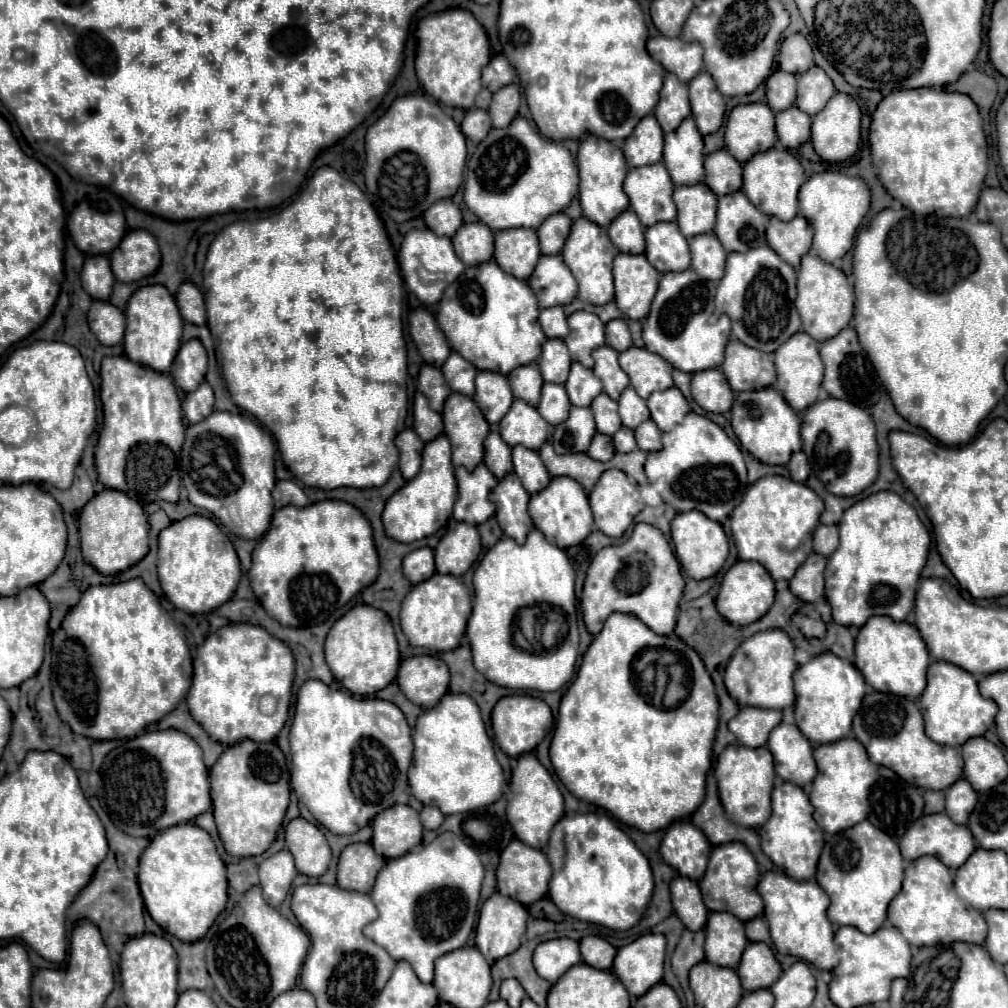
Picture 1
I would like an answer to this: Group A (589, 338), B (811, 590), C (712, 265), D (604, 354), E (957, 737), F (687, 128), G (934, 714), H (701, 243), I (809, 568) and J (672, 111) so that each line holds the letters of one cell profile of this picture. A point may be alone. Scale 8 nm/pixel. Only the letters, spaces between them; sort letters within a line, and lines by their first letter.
A
B I
C H
D
E G
F
J

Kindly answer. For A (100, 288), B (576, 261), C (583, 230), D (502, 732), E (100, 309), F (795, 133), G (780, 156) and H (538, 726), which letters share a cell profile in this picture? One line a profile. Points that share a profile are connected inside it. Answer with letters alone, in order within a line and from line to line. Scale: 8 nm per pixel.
A
B C
D H
E
F
G

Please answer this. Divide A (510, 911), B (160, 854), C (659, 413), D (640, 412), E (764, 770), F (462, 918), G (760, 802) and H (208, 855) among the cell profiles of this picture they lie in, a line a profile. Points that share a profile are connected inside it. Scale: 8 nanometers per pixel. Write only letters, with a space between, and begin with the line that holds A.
A
B H
C
D
E G
F

